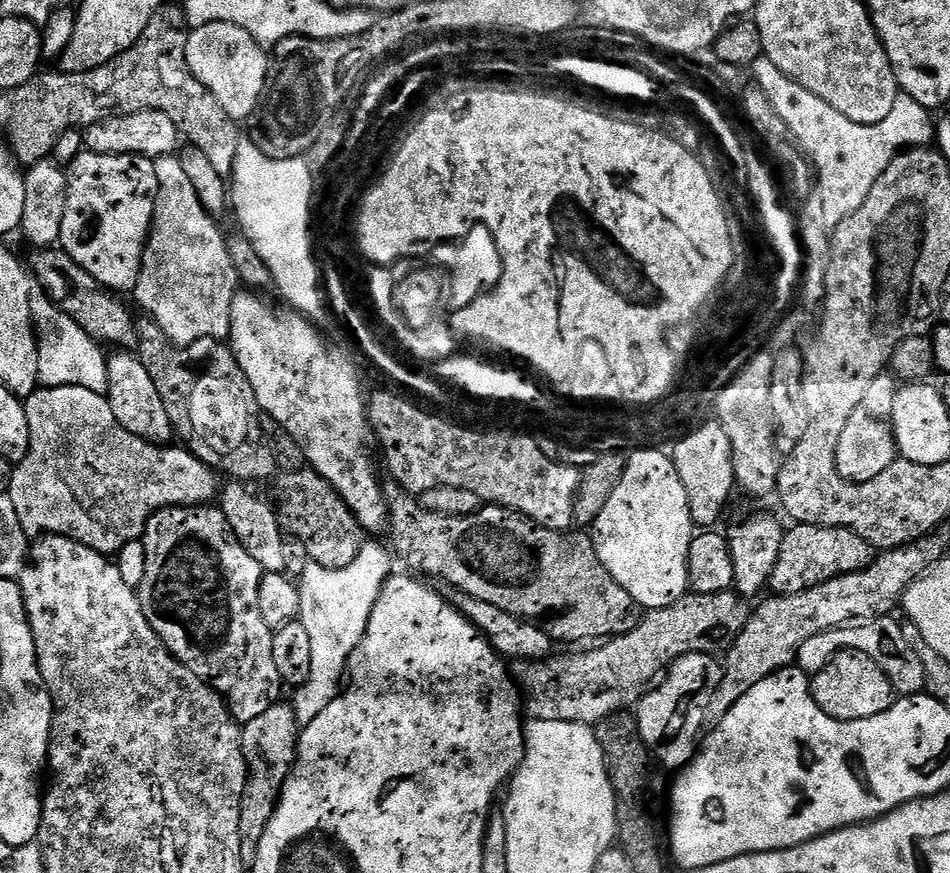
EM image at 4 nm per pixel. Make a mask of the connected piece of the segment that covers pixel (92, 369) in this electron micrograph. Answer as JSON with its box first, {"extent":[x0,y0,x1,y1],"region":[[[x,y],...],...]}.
{"extent":[30,287,108,393],"region":[[[33,287],[30,310],[34,329],[34,363],[38,366],[36,378],[39,387],[57,388],[77,384],[95,392],[107,393],[108,362],[106,352],[103,352],[105,349],[92,340],[90,334],[86,334],[78,322],[43,287]]]}

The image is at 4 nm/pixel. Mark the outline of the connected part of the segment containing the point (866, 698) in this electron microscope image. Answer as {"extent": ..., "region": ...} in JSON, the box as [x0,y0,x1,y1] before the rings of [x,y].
{"extent":[810,648,898,721],"region":[[[849,648],[846,651],[840,651],[822,668],[816,672],[810,680],[812,686],[812,697],[818,702],[824,712],[829,712],[833,717],[840,721],[858,721],[865,720],[868,717],[876,717],[880,713],[893,707],[898,696],[893,684],[885,676],[873,659],[862,651],[856,651]]]}

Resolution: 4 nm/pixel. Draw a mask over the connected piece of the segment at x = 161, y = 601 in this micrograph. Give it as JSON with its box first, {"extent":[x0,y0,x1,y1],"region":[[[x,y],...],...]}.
{"extent":[138,508,282,726],"region":[[[164,508],[161,512],[154,513],[148,519],[147,529],[142,537],[144,541],[144,549],[146,550],[146,574],[142,578],[138,589],[140,605],[146,614],[146,622],[150,622],[150,626],[154,630],[154,634],[158,634],[158,638],[168,647],[168,652],[178,662],[182,662],[182,666],[186,666],[194,674],[198,674],[198,678],[206,680],[211,688],[224,697],[224,702],[228,706],[229,712],[232,713],[237,724],[243,726],[254,722],[254,718],[258,718],[258,714],[266,714],[266,710],[270,710],[272,704],[277,703],[281,699],[280,688],[282,689],[282,681],[278,674],[278,666],[274,666],[274,642],[272,641],[273,629],[266,626],[266,622],[262,622],[262,610],[258,610],[258,586],[259,579],[253,578],[249,584],[232,584],[232,580],[228,576],[224,576],[224,572],[219,568],[219,564],[223,562],[224,556],[220,552],[216,552],[213,556],[208,556],[208,552],[204,549],[204,544],[208,548],[220,548],[227,540],[230,540],[229,533],[224,532],[196,532],[196,515],[195,511],[187,508]]]}

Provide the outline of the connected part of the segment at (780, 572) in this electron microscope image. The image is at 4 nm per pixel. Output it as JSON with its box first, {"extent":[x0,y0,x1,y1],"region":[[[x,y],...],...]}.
{"extent":[770,523,874,596],"region":[[[820,523],[796,524],[784,536],[780,558],[772,571],[770,588],[777,596],[802,594],[830,578],[863,572],[872,565],[874,549],[849,528],[823,528]]]}

